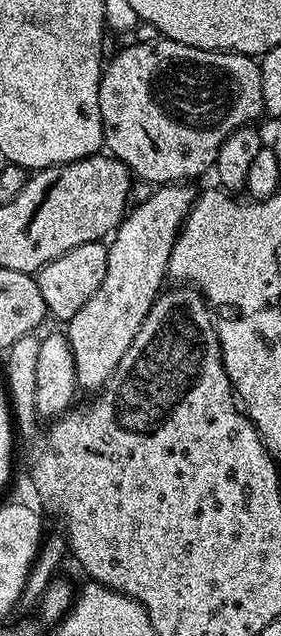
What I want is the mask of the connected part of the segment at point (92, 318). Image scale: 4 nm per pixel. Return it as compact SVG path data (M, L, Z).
M186 183L157 186L151 197L127 212L109 238L104 283L96 287L96 295L70 317L64 329L76 363L79 390L100 391L106 386L120 359L124 359L124 351L132 347L132 339L136 339L152 303L163 292L162 280L168 277L172 247L196 200L195 190L190 188Z

